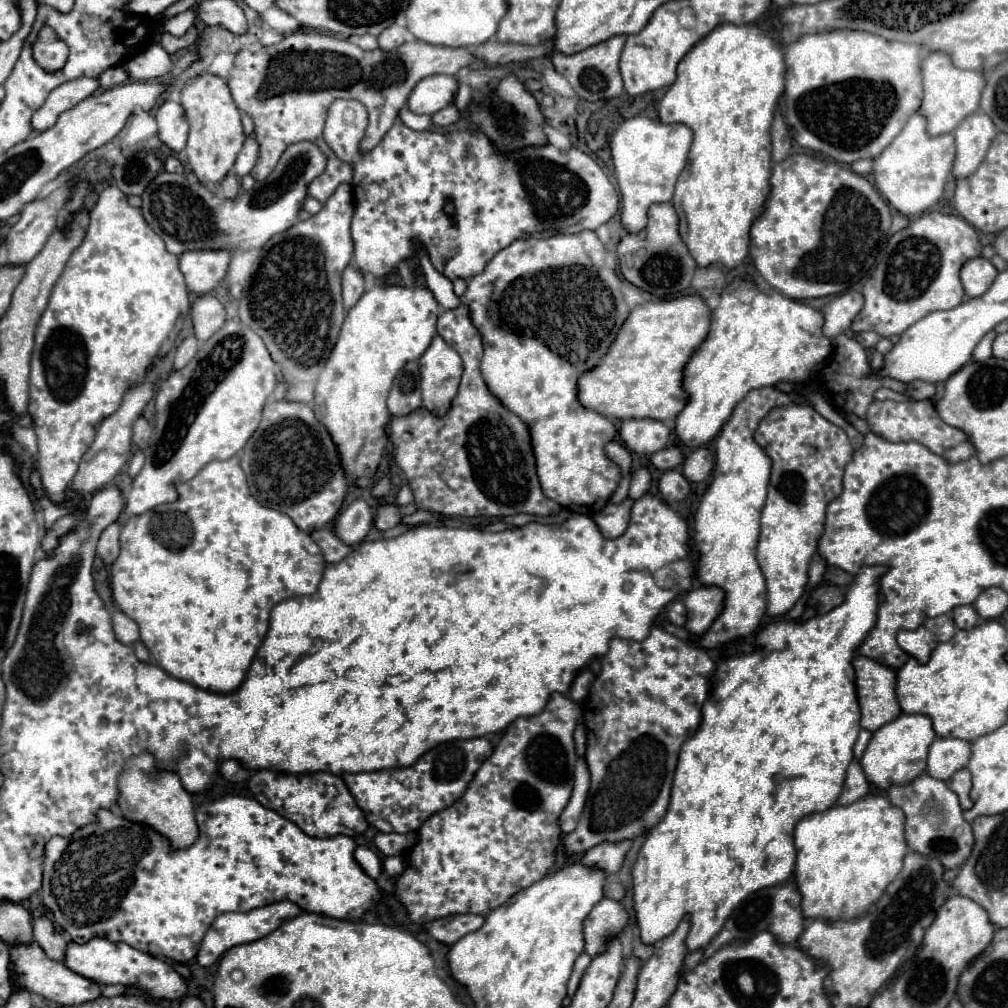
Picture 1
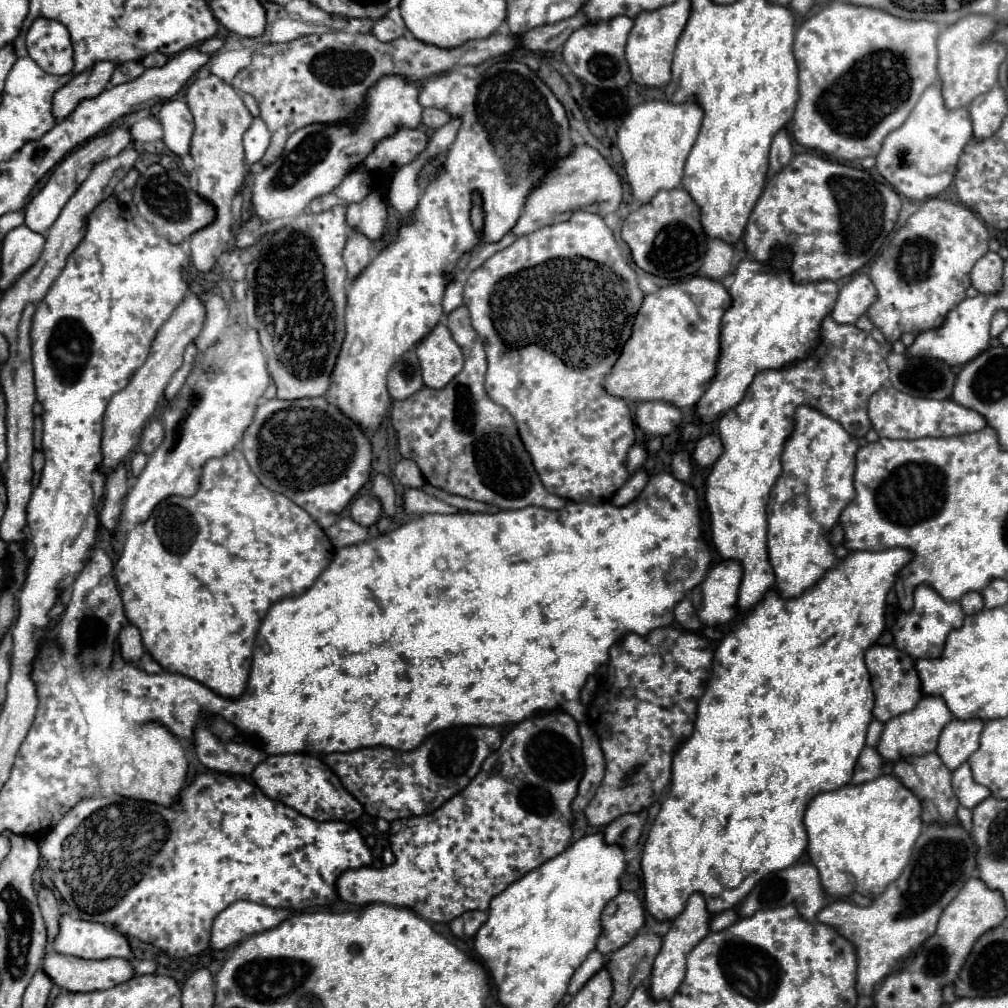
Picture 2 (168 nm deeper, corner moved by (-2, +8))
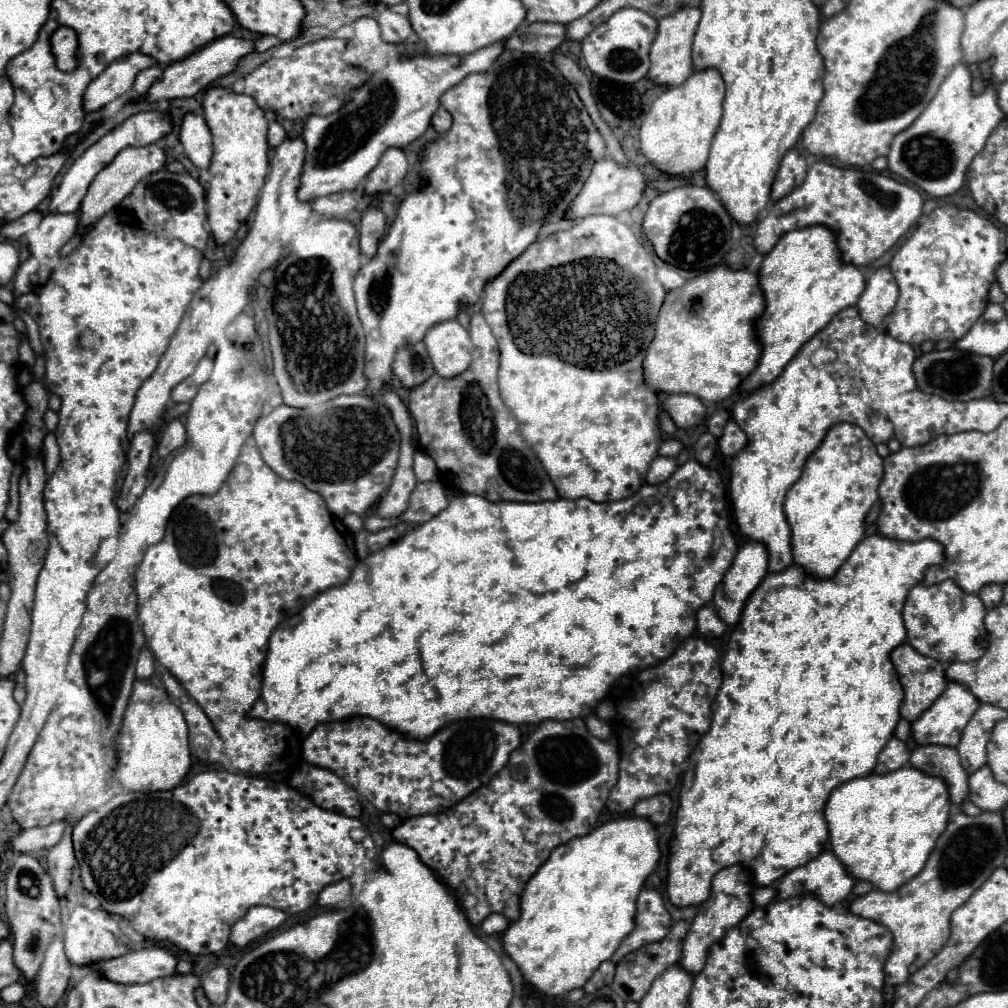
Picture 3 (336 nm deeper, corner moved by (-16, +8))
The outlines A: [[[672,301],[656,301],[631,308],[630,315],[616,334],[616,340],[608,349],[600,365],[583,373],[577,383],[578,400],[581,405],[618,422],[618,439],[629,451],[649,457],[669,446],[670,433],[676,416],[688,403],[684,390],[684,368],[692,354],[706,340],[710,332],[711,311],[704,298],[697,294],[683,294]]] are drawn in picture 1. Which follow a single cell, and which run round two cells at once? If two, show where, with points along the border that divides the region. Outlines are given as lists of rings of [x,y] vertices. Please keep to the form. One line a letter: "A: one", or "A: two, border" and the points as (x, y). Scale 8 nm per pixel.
A: two, border (618, 423), (627, 418), (644, 417), (670, 423)

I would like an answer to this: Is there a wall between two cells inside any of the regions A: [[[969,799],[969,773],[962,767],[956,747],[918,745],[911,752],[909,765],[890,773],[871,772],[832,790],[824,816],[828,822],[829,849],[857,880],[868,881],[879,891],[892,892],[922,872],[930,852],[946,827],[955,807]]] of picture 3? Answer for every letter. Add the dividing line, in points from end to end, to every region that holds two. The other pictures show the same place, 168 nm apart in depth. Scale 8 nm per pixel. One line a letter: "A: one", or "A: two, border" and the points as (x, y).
A: two, border (909, 764), (927, 774), (939, 776), (947, 785), (950, 802), (954, 807)

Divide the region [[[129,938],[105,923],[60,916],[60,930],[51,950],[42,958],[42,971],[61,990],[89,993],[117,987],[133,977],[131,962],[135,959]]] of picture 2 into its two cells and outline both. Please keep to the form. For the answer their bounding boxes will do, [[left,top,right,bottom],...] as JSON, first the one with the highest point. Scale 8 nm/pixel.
[[51,916,135,960],[42,950,133,993]]

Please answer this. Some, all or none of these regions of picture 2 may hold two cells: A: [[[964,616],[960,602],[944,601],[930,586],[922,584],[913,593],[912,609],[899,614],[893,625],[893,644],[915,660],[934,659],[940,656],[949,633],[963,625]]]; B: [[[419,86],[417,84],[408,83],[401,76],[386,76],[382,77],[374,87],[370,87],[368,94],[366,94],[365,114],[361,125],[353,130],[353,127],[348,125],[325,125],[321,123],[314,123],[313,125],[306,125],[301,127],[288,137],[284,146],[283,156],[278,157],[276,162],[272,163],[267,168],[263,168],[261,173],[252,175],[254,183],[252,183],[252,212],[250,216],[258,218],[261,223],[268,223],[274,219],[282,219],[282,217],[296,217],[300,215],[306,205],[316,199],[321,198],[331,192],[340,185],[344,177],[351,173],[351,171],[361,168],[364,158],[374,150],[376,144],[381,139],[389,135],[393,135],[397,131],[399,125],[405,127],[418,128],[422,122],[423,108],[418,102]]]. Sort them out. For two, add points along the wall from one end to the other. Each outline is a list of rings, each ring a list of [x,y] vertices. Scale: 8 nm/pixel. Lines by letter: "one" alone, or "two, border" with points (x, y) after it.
A: one
B: one

